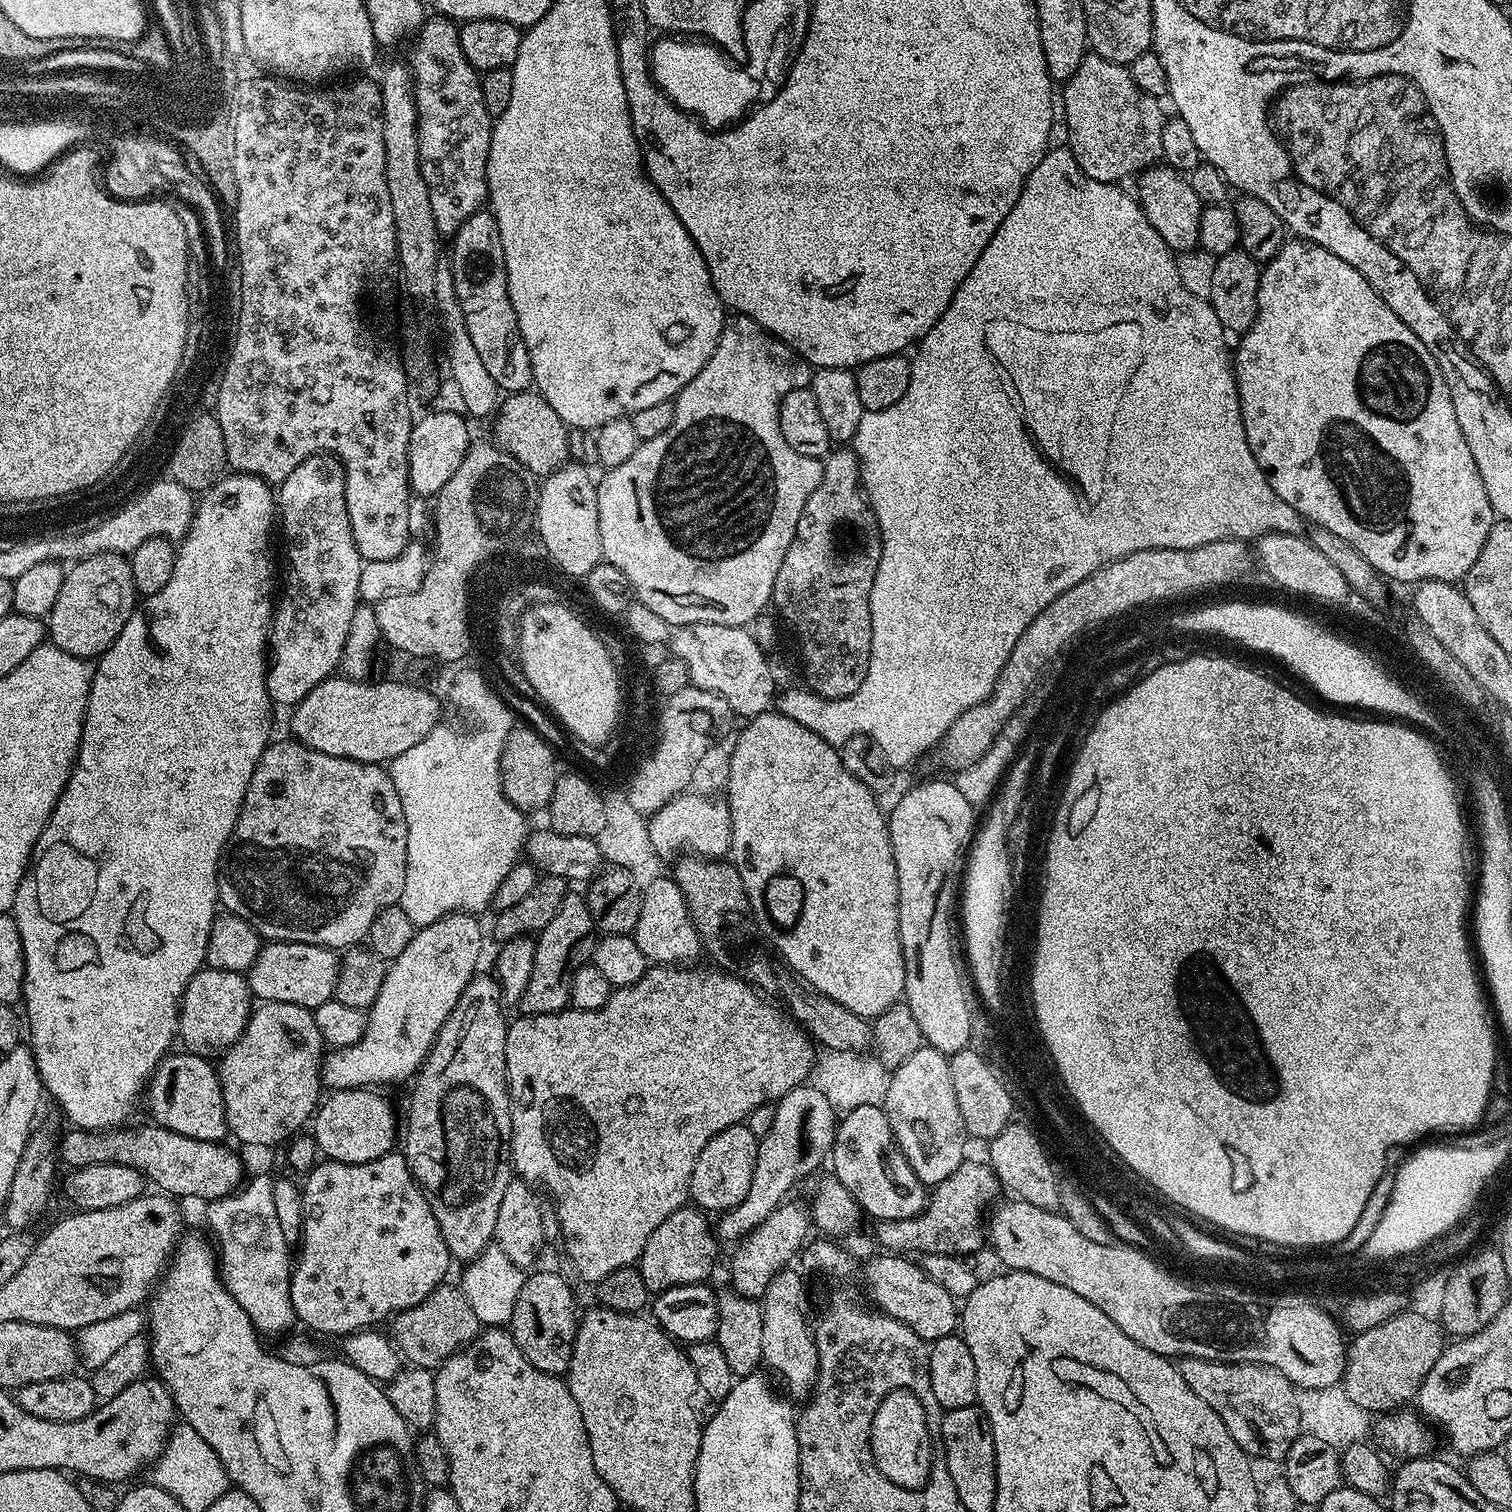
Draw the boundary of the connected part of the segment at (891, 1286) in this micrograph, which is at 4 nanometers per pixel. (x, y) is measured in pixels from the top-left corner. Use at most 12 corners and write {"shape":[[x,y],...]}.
{"shape":[[900,1254],[868,1264],[869,1301],[926,1342],[958,1328],[957,1297]]}

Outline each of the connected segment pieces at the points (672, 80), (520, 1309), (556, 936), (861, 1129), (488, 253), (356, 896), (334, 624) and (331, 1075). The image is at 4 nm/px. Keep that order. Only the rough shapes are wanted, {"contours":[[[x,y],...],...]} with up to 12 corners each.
{"contours":[[[655,41],[652,76],[681,111],[720,130],[760,81],[714,44]],[[525,1275],[510,1331],[538,1370],[563,1377],[576,1341],[572,1288]],[[569,894],[538,933],[518,1001],[526,1016],[565,1011],[565,981],[592,959],[596,923]],[[883,1107],[839,1117],[831,1175],[865,1217],[924,1211],[926,1185],[892,1173],[895,1134]],[[492,211],[452,244],[452,288],[501,393],[531,389]],[[269,743],[216,875],[265,941],[367,941],[408,831],[381,765]],[[344,466],[278,484],[288,589],[264,681],[294,706],[337,671],[364,564]],[[451,912],[387,965],[325,1089],[411,1081],[477,975],[480,924]]]}

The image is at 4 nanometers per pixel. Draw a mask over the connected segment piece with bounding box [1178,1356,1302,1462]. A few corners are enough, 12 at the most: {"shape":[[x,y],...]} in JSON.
{"shape":[[1186,1356],[1186,1386],[1249,1457],[1283,1461],[1297,1389],[1269,1364]]}

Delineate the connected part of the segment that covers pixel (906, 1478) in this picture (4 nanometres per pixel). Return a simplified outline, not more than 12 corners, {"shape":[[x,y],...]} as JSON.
{"shape":[[891,1391],[871,1420],[871,1454],[904,1489],[928,1483],[921,1400]]}

